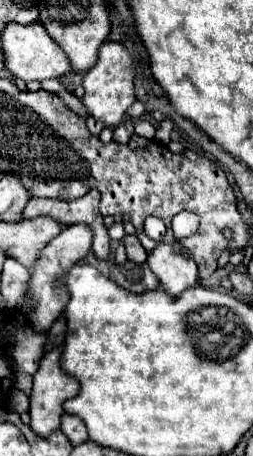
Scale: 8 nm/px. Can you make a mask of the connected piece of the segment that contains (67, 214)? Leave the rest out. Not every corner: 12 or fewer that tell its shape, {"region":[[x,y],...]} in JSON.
{"region":[[100,193],[74,201],[32,197],[24,217],[50,215],[62,225],[90,225],[92,251],[108,259],[110,237]]}

